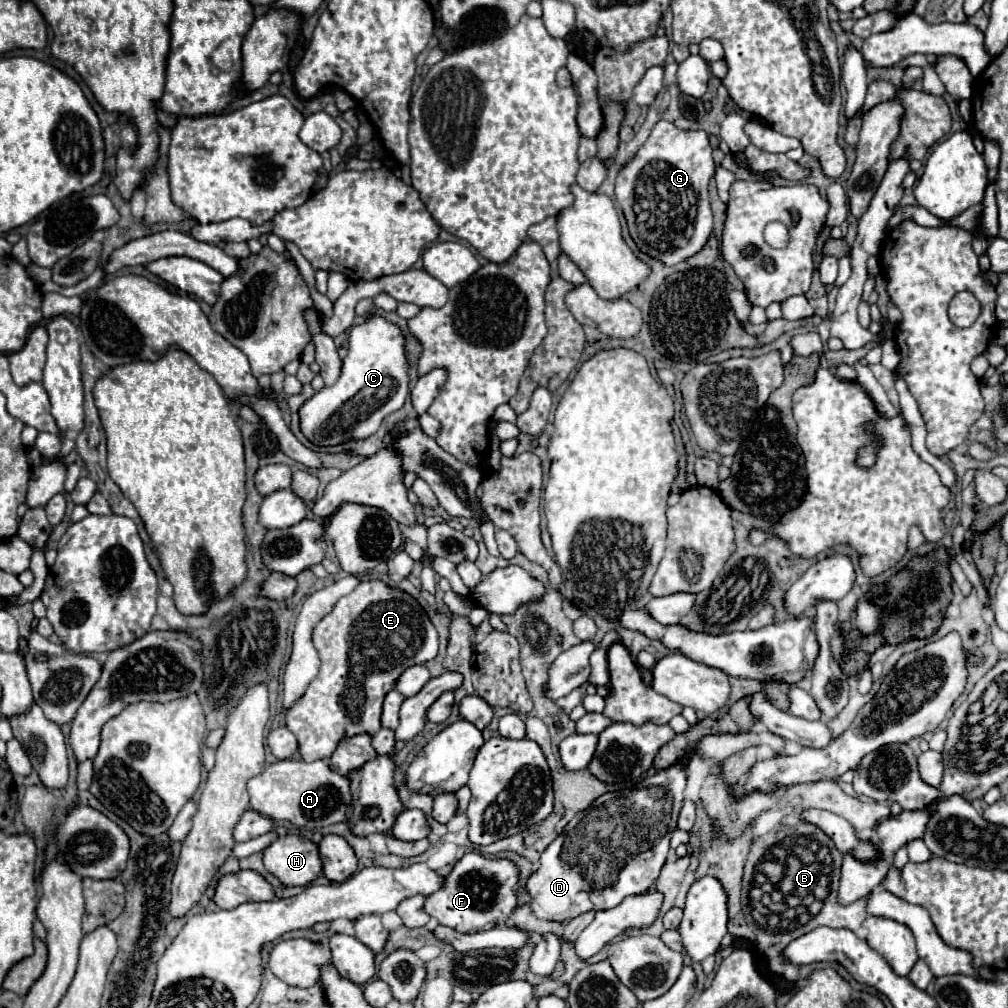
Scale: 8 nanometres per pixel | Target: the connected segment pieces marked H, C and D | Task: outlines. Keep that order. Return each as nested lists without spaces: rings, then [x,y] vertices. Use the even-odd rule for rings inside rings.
[[[300,835],[278,837],[264,849],[264,865],[286,887],[306,887],[324,875],[318,845]]]
[[[370,315],[366,323],[350,329],[348,355],[344,359],[340,379],[332,387],[324,387],[320,393],[314,393],[300,407],[302,433],[320,447],[370,437],[386,415],[402,409],[410,393],[408,371],[406,337],[400,327],[382,315]]]
[[[684,753],[676,765],[668,769],[656,771],[650,777],[644,777],[636,787],[628,787],[622,791],[608,791],[600,795],[588,811],[580,811],[560,833],[548,849],[542,853],[542,863],[536,873],[526,883],[526,889],[532,897],[532,911],[540,919],[548,921],[570,921],[586,911],[602,911],[614,909],[624,897],[640,895],[648,891],[648,887],[660,875],[660,869],[668,855],[670,835],[676,829],[678,813],[684,801],[686,789],[686,771],[688,771],[690,755]]]

